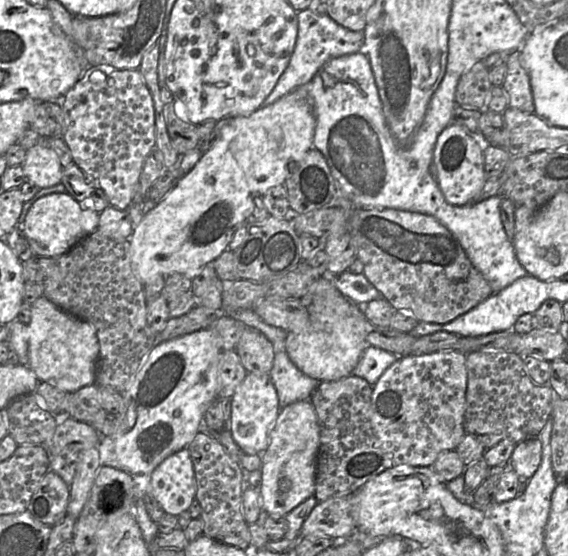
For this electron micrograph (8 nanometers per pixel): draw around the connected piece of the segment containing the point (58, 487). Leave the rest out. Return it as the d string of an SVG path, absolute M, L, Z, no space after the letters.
M49 470L38 490L33 494L27 511L38 521L51 527L67 515L69 486L52 470Z

